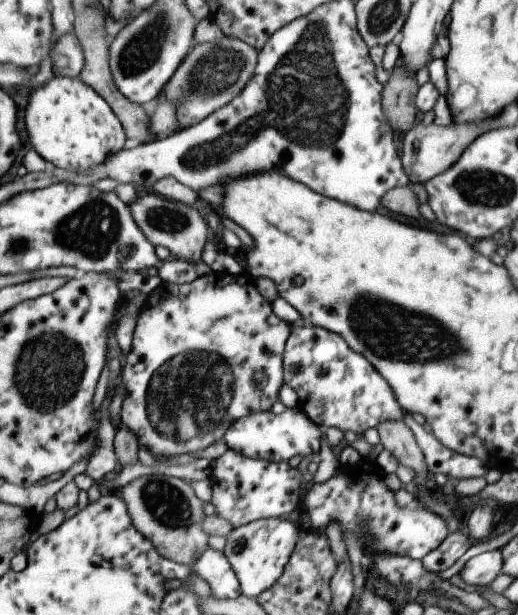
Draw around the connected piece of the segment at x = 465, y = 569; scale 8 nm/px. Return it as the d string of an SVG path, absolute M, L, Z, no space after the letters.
M497 548L468 559L457 576L467 585L486 586L501 573L500 570L501 551Z

